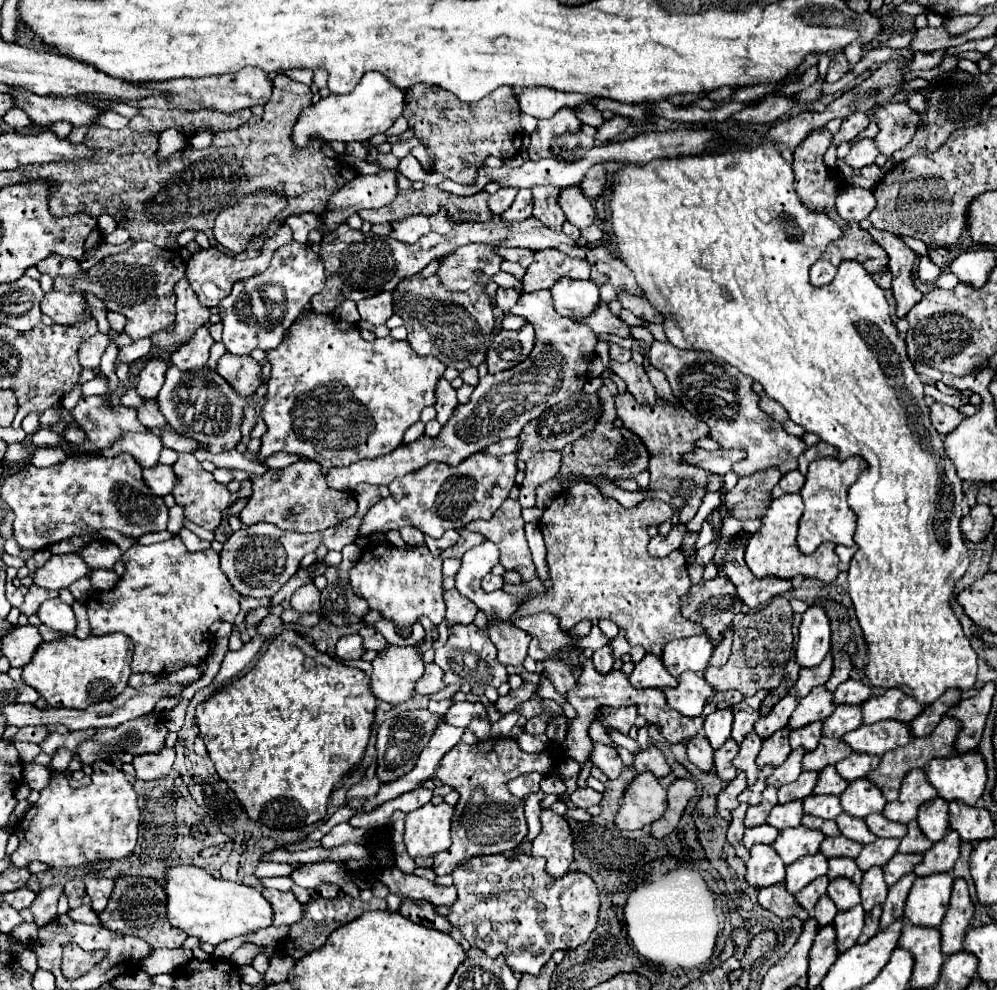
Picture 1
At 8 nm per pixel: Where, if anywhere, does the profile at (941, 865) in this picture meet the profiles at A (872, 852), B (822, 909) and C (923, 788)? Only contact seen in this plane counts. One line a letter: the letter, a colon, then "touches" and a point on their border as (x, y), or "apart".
A: apart
B: apart
C: apart

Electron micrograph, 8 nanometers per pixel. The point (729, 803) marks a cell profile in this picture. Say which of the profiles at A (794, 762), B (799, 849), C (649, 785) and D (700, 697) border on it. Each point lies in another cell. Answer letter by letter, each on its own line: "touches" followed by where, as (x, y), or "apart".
A: apart
B: apart
C: apart
D: apart

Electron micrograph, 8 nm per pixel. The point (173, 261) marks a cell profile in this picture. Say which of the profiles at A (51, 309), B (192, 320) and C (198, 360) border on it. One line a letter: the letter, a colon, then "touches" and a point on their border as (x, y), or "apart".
A: touches (69, 292)
B: touches (175, 297)
C: apart

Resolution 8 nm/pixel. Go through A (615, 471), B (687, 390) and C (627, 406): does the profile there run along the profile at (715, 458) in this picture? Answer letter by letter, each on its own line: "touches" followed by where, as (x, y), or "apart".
A: apart
B: touches (735, 450)
C: touches (698, 464)

